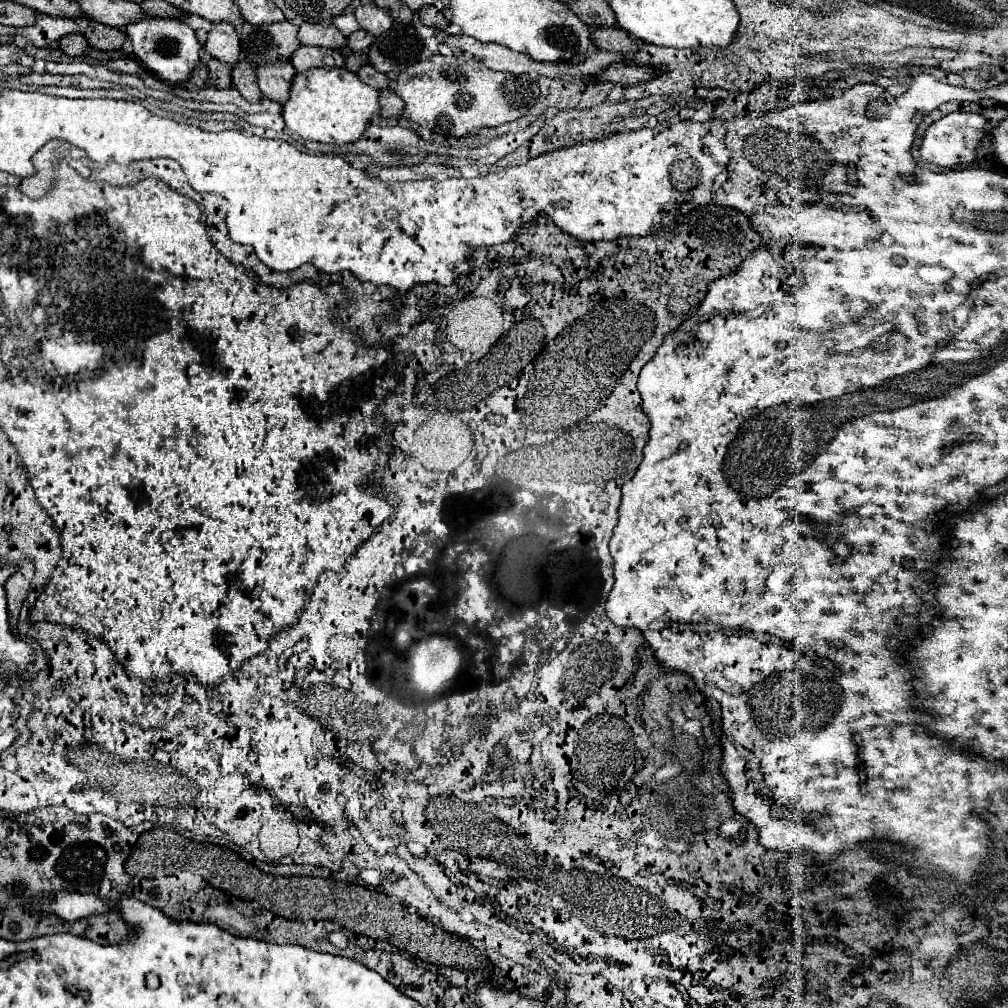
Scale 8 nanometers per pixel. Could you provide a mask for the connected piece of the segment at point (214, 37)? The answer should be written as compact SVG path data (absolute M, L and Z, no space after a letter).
M218 23L212 27L212 31L208 33L208 41L206 41L206 51L226 63L230 69L236 67L238 63L238 55L240 55L240 43L238 43L238 35L236 35L236 29L232 25L224 25L224 23Z

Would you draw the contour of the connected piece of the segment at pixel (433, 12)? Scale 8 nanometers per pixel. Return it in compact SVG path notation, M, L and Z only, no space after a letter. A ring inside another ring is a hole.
M436 5L422 7L418 17L420 17L420 21L422 21L424 25L434 27L434 29L438 29L438 31L446 31L446 29L448 29L448 25L450 25L450 21L444 17L444 13L442 13Z

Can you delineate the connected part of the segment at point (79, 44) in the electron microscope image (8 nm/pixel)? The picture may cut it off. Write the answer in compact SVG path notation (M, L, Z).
M66 35L58 45L68 57L82 57L88 49L88 41L84 39L84 35Z

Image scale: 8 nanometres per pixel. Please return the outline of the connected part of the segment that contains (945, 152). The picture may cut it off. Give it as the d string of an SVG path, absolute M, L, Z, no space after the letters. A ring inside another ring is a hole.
M956 111L956 113L948 113L946 117L938 119L936 123L932 123L924 135L922 147L920 147L920 155L922 159L936 163L940 167L956 167L956 165L968 165L976 159L976 149L982 143L982 137L986 133L986 117L980 113L964 113L964 111Z

